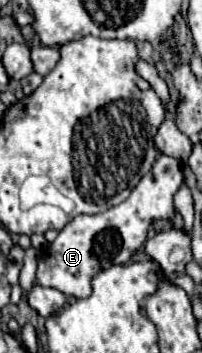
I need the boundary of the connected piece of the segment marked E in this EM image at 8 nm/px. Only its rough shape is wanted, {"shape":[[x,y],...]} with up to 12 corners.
{"shape":[[160,155],[126,201],[78,215],[40,255],[36,284],[88,297],[98,271],[178,213],[182,163]]}

